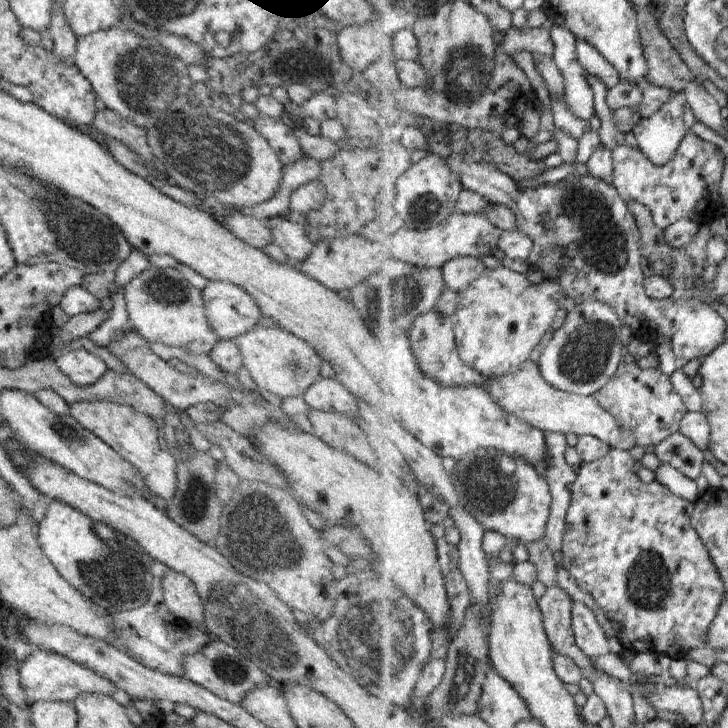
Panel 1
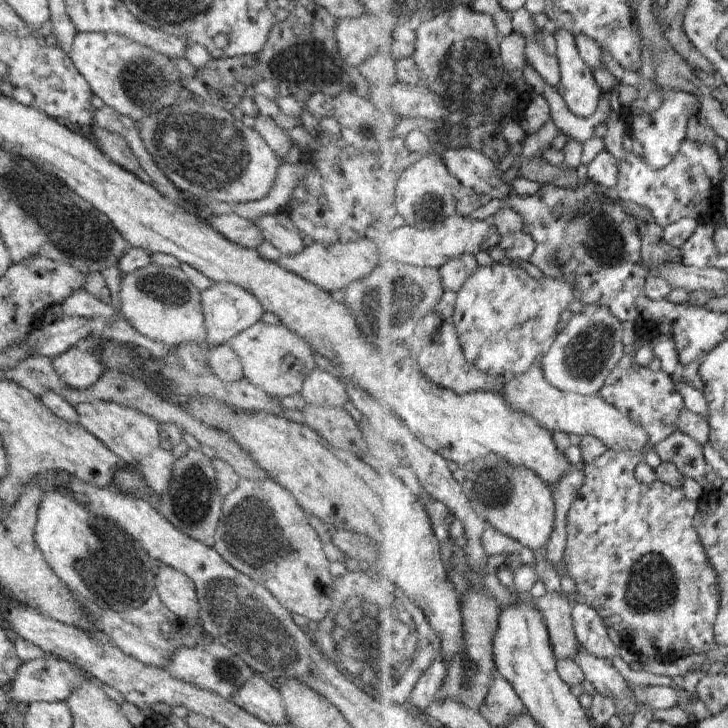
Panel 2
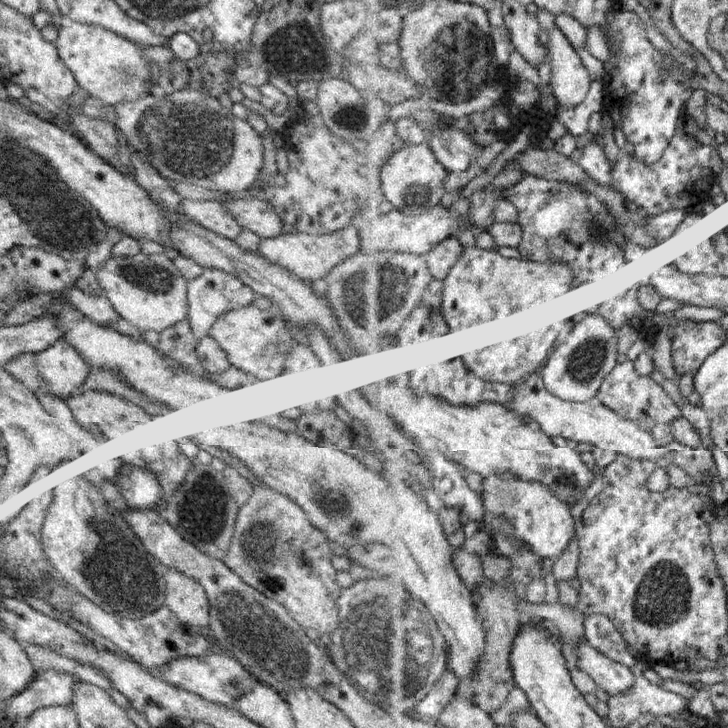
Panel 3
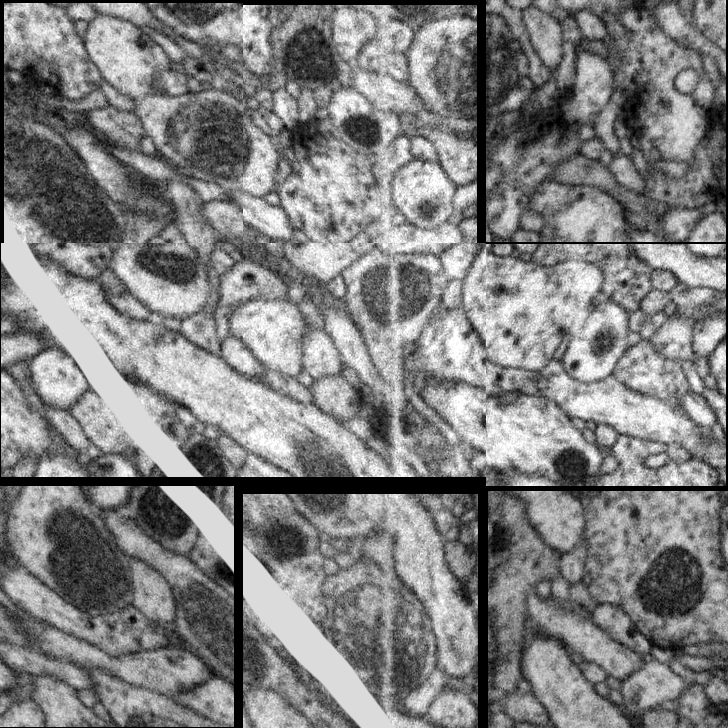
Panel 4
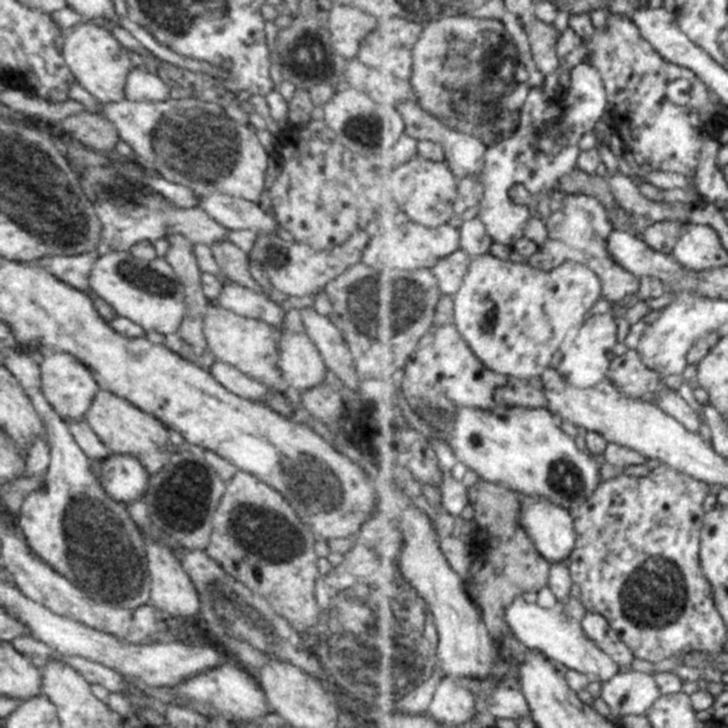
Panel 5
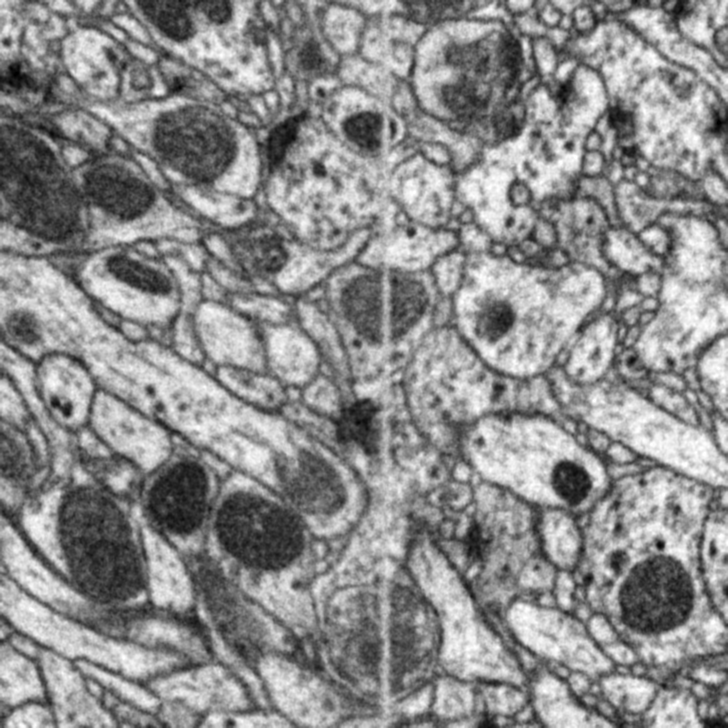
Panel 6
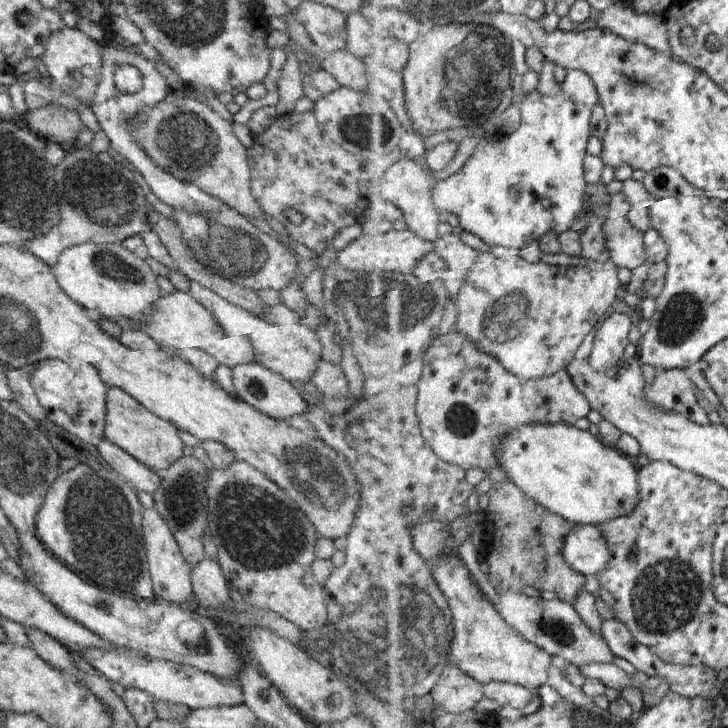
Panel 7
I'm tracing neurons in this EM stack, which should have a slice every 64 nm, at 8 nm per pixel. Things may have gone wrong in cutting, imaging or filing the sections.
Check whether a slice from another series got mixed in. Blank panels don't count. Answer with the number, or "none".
none

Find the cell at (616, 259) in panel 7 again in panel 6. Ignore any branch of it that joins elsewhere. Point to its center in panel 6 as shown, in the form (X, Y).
(623, 248)

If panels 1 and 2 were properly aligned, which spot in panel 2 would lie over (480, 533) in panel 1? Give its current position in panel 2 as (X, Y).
(480, 533)

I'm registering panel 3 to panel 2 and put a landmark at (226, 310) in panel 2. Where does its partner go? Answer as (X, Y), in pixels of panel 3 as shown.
(213, 298)

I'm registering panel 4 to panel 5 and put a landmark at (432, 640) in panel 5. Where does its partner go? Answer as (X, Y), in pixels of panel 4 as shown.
(432, 643)

